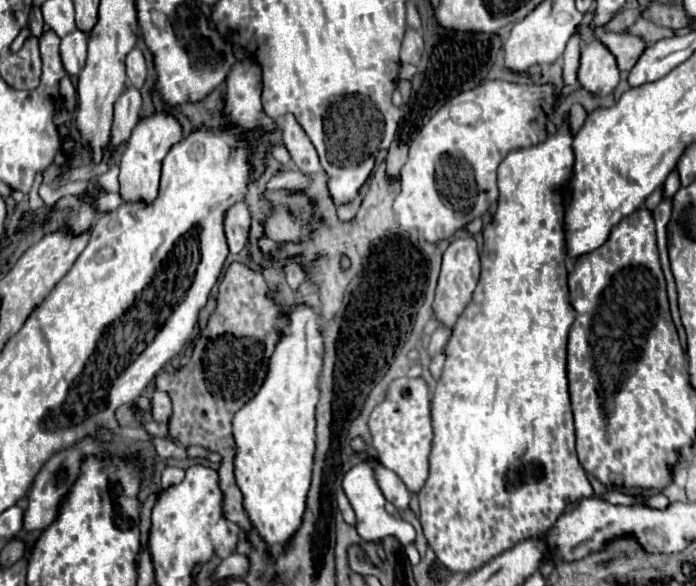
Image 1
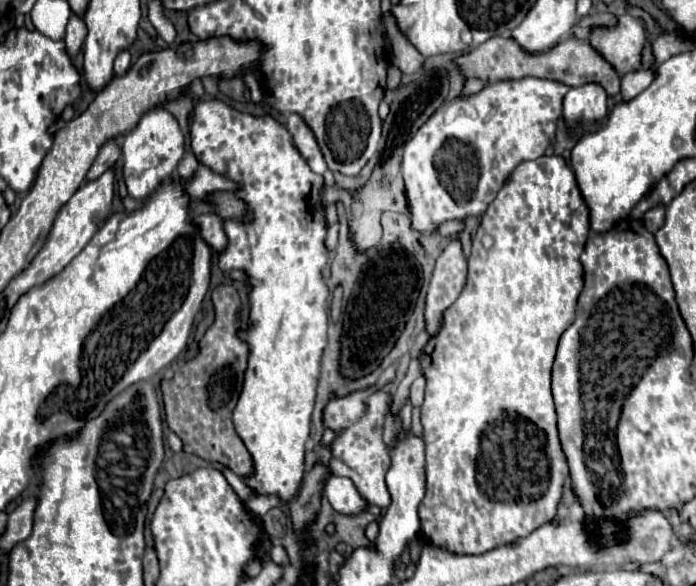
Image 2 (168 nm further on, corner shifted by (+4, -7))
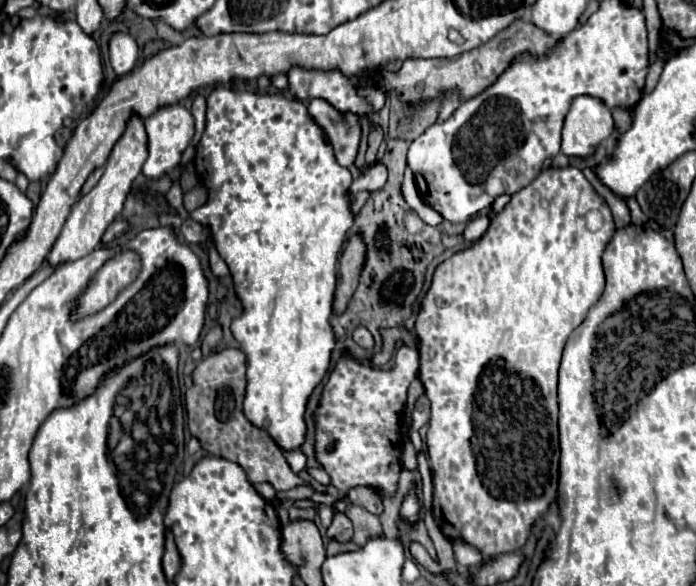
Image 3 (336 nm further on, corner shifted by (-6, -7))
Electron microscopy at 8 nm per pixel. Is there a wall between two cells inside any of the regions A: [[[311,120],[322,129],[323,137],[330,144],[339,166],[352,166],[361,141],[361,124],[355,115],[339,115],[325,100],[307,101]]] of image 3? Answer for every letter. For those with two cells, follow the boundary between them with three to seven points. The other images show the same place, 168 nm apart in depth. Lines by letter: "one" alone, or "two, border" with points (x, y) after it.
A: one

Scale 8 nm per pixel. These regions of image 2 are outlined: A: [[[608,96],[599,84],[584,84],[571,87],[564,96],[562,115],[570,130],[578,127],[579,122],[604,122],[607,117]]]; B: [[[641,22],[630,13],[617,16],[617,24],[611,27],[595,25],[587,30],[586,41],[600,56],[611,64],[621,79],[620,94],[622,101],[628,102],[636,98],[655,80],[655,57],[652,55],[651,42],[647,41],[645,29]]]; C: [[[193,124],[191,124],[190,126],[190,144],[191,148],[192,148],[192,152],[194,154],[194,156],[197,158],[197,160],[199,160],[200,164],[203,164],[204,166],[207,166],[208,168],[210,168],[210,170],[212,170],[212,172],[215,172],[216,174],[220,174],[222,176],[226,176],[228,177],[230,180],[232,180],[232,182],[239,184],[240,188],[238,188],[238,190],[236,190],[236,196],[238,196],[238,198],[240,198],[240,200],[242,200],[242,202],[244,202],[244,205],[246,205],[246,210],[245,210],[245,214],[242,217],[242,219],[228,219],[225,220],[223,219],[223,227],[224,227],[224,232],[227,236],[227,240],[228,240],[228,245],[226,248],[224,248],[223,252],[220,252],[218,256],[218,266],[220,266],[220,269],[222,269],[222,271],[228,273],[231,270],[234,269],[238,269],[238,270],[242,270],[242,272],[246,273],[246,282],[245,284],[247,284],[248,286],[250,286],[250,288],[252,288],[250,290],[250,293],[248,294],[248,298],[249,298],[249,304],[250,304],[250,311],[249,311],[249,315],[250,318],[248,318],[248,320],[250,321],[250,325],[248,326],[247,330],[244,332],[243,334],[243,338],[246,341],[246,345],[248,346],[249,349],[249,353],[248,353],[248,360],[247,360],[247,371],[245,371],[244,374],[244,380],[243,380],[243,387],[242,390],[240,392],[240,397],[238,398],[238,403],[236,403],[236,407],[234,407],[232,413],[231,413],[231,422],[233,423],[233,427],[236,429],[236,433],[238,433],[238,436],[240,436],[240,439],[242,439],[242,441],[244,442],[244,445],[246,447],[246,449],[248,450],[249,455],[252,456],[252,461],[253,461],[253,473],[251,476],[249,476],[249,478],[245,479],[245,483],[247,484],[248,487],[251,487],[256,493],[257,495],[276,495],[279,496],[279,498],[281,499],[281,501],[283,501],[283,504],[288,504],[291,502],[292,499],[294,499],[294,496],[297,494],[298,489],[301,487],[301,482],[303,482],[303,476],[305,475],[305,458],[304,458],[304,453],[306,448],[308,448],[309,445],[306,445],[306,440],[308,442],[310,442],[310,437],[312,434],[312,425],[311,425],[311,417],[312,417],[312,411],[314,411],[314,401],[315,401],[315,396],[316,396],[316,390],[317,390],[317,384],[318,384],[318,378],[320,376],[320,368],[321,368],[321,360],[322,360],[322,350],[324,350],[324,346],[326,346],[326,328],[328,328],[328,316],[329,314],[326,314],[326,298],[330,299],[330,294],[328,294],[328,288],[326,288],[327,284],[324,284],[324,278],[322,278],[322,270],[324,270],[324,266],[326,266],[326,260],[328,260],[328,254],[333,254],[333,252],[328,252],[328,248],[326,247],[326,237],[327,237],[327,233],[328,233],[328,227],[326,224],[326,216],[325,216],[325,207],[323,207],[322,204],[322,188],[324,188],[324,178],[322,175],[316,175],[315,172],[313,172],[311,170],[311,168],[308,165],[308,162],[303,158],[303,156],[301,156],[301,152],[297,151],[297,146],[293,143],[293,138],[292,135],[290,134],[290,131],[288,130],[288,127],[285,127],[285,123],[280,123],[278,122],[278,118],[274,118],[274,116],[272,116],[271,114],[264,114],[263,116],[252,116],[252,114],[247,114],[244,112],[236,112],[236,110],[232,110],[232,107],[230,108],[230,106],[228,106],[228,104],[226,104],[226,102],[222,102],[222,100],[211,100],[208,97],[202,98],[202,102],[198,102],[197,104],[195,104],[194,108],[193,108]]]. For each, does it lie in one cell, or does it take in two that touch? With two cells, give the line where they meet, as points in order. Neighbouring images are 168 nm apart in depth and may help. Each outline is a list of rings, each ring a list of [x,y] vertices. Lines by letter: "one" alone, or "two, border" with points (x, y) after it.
A: one
B: two, border (647, 41), (641, 49), (640, 64), (632, 71), (627, 72), (622, 79)
C: one

